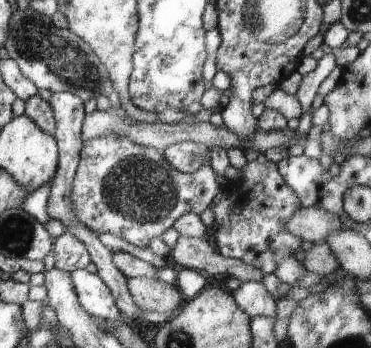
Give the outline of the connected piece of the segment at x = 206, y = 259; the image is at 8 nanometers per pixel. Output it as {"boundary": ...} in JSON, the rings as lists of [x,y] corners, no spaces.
{"boundary":[[[180,236],[176,244],[171,247],[170,264],[175,268],[188,268],[191,270],[206,271],[208,275],[230,275],[242,282],[262,282],[264,275],[260,269],[244,263],[241,259],[225,258],[214,245],[210,245],[210,238],[191,238]]]}

